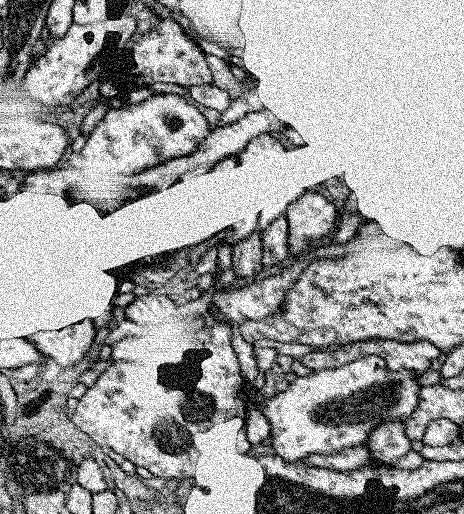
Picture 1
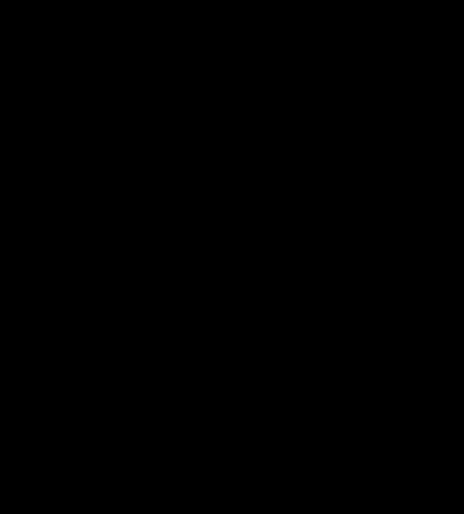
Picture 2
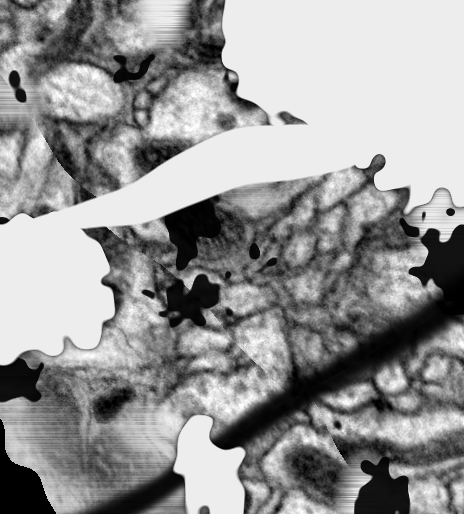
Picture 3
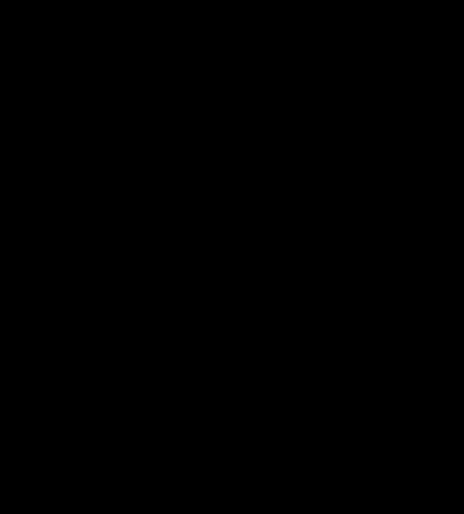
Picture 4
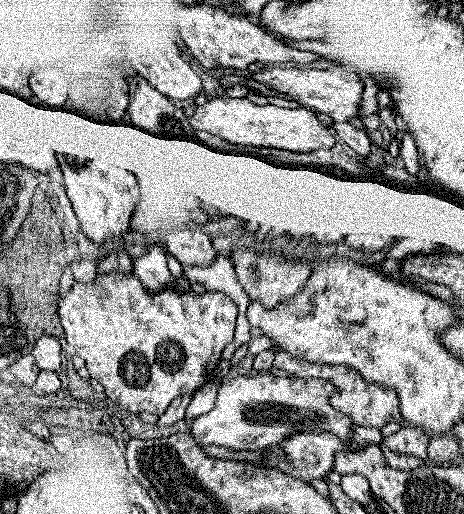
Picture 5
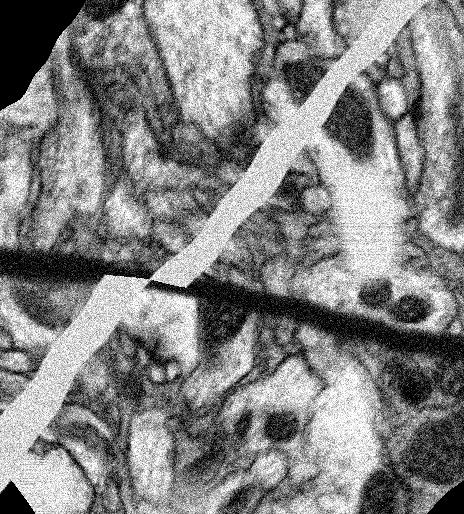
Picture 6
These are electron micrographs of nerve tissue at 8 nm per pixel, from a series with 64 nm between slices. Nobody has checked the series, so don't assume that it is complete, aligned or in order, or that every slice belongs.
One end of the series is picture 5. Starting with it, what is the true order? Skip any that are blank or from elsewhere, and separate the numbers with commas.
5, 1, 3, 6

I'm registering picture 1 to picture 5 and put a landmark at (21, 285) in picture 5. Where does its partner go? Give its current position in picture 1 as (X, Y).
(39, 428)

